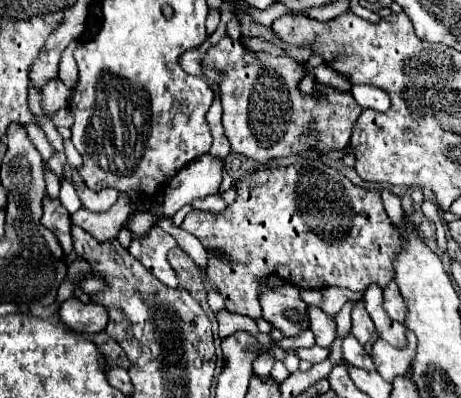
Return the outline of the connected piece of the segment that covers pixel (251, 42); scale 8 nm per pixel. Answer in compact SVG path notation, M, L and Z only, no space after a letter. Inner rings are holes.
M241 35L240 40L243 43L246 43L255 52L264 51L274 56L281 56L284 53L282 48L275 46L272 43L263 40L262 38L250 38Z

